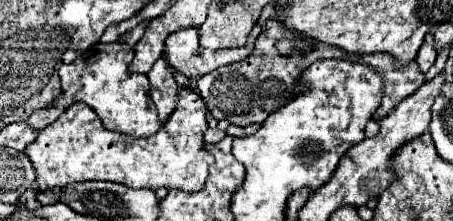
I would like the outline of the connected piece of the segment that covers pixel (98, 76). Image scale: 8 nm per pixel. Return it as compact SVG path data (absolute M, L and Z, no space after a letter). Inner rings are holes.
M124 41L96 43L82 57L60 67L62 95L56 97L56 101L52 101L50 107L32 113L28 123L36 131L40 131L46 125L54 123L66 107L70 107L76 101L82 101L96 111L106 129L122 131L132 137L148 137L156 133L156 129L160 129L160 119L156 115L156 105L152 105L150 99L150 83L144 73L130 73L128 67L132 59L134 51Z

